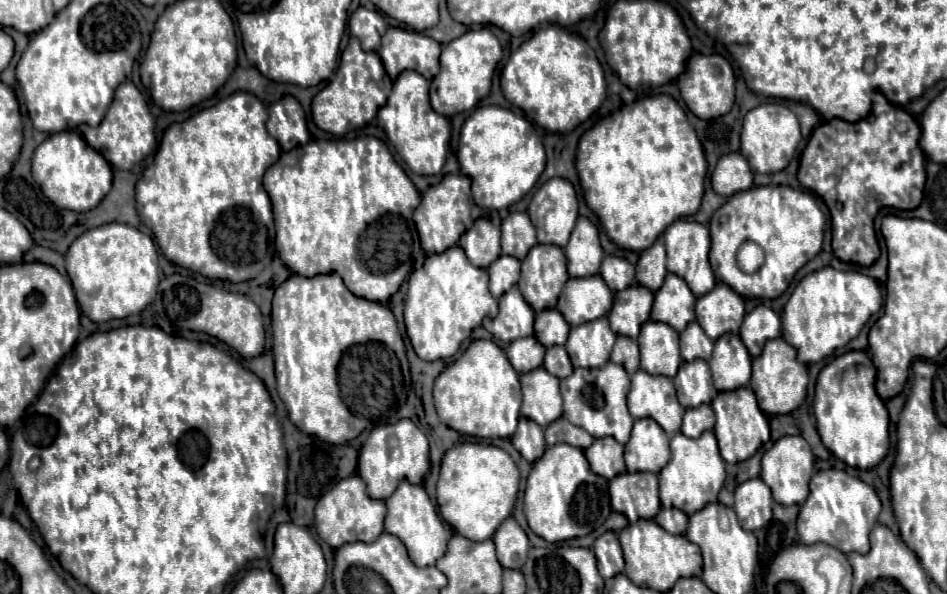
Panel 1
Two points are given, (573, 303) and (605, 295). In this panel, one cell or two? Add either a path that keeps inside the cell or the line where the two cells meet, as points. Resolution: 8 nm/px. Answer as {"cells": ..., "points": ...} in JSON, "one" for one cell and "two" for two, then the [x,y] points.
{"cells":"one","points":[[589,297]]}

